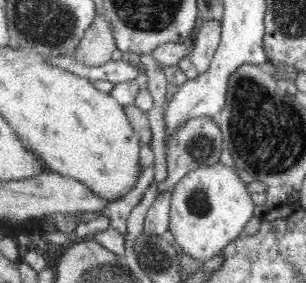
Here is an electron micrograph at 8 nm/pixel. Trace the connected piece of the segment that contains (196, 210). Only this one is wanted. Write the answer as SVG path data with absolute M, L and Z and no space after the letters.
M219 162L202 165L190 171L172 189L168 230L185 254L199 262L207 262L233 242L255 214L255 204L246 191L247 184L231 169Z

